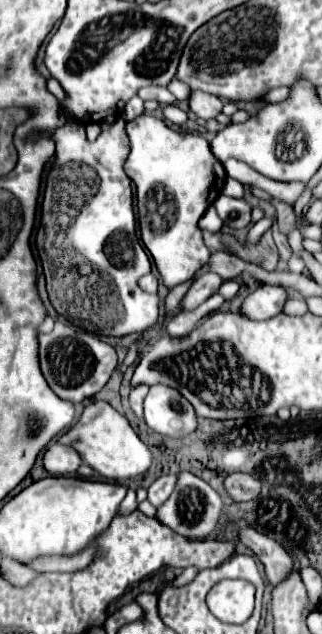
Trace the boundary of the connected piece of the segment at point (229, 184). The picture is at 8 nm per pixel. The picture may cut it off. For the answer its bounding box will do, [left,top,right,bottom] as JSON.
[223,178,243,198]

